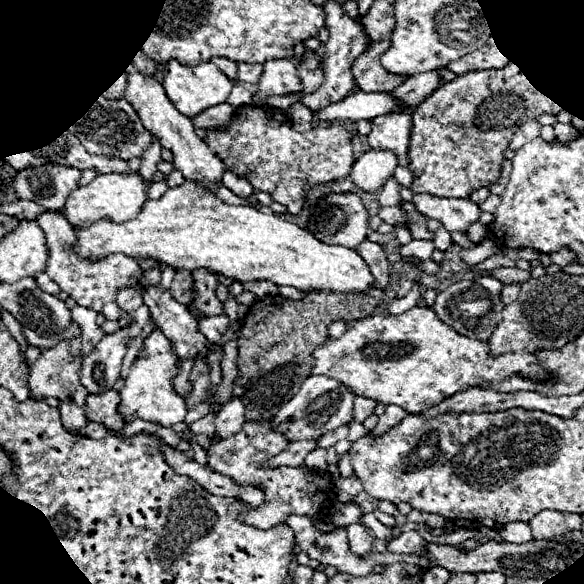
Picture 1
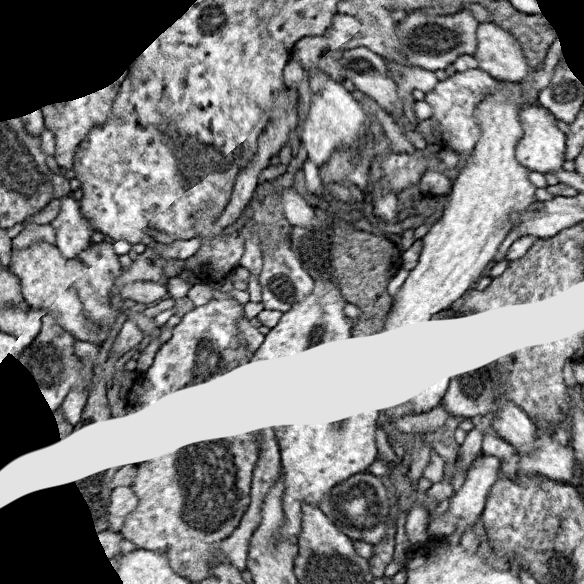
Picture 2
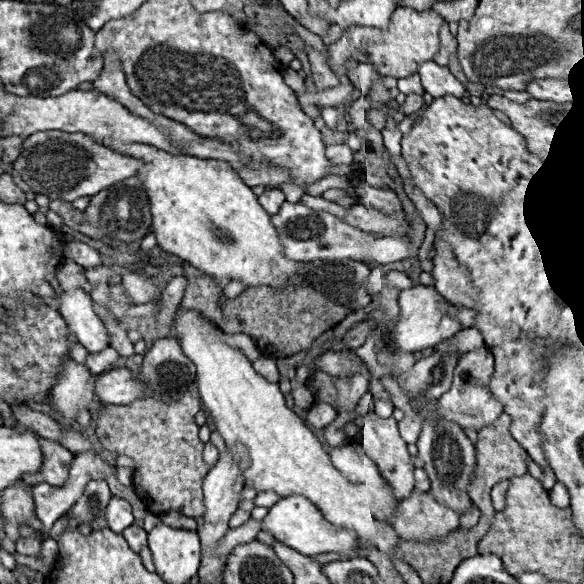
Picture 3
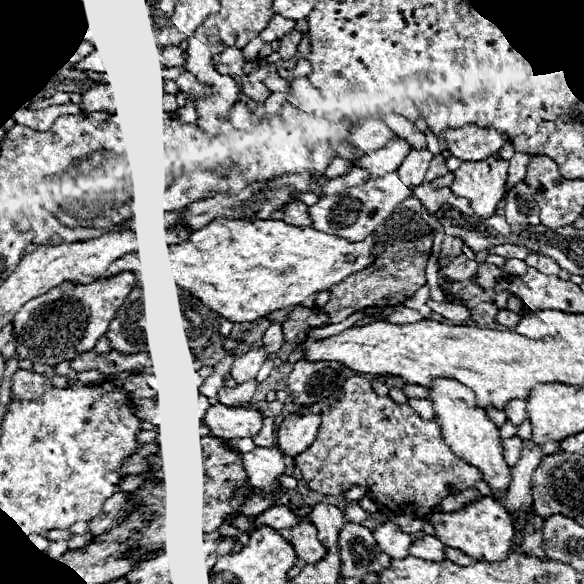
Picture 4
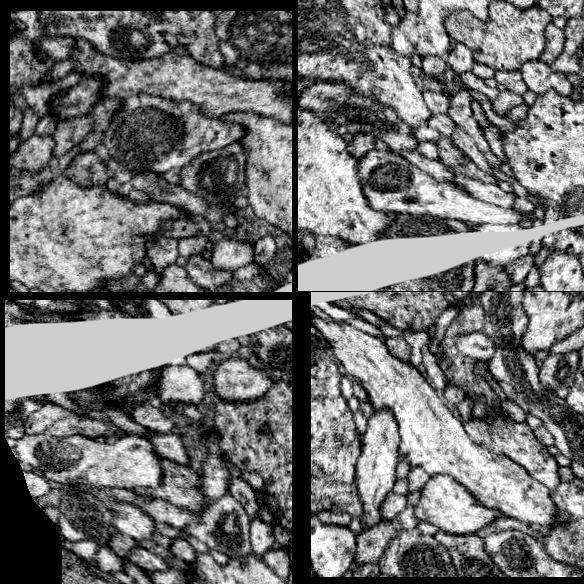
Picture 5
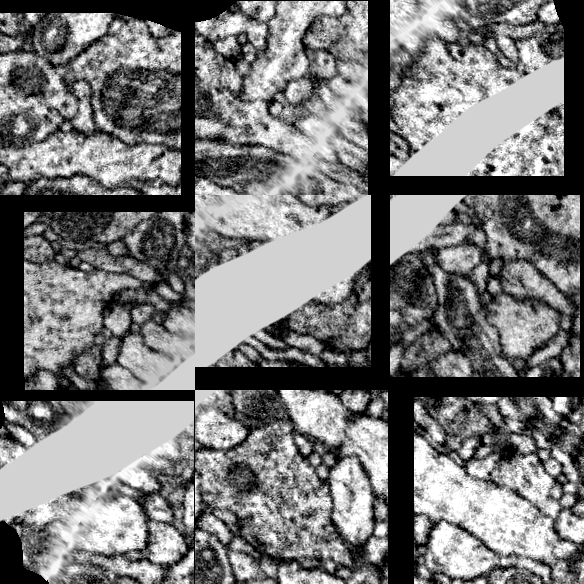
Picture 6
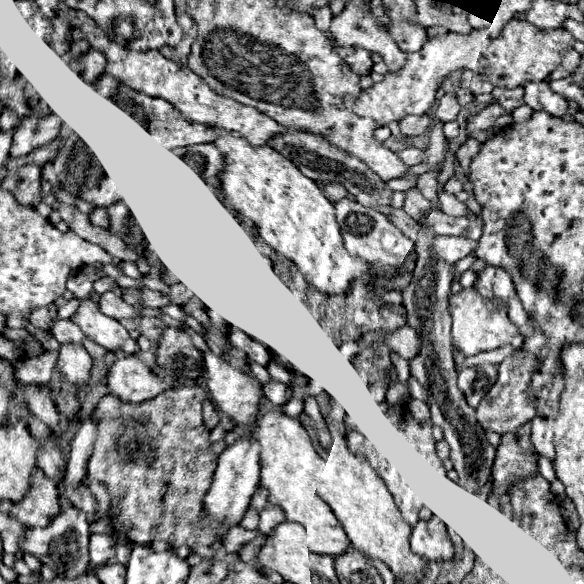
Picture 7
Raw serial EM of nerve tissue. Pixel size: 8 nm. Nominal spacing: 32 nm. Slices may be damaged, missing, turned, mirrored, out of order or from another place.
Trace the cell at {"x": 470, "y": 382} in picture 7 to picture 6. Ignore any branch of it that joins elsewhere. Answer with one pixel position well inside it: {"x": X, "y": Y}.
{"x": 571, "y": 402}

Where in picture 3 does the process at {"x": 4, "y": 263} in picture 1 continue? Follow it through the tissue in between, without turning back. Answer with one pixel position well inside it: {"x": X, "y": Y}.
{"x": 422, "y": 517}

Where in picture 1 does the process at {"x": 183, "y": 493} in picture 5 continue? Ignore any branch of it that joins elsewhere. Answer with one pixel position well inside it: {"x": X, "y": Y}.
{"x": 368, "y": 75}

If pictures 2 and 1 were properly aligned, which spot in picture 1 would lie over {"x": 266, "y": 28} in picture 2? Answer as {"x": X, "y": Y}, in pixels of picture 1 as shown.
{"x": 61, "y": 465}

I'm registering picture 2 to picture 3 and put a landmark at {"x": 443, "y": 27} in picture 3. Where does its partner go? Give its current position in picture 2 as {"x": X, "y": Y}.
{"x": 18, "y": 243}

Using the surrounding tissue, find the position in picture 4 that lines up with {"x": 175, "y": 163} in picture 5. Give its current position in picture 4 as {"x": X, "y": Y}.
{"x": 98, "y": 332}

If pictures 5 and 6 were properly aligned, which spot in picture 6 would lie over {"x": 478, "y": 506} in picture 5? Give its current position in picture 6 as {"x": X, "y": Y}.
{"x": 482, "y": 547}

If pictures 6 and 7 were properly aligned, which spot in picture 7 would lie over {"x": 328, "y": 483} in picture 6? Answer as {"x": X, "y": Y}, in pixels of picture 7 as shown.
{"x": 216, "y": 463}

